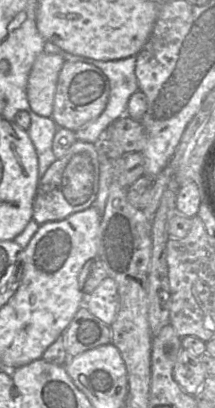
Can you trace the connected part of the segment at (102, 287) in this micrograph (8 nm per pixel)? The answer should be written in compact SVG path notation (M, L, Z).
M105 278L90 295L84 295L82 306L107 326L111 326L119 308L119 294L115 280Z

